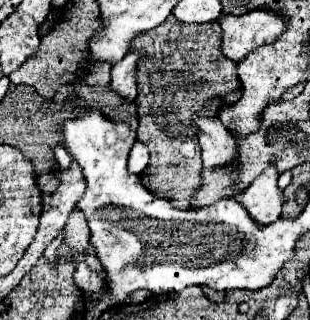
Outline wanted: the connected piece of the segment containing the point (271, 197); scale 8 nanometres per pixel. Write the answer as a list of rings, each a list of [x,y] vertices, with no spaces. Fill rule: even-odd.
[[[271,160],[265,172],[261,172],[261,176],[257,176],[257,180],[253,180],[253,184],[245,192],[241,192],[241,196],[237,196],[243,208],[259,224],[271,224],[275,218],[281,216],[285,196],[283,190],[277,186],[277,178],[279,172]]]

